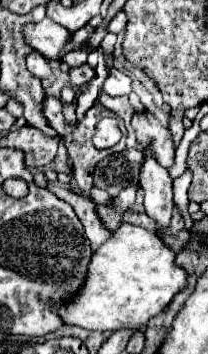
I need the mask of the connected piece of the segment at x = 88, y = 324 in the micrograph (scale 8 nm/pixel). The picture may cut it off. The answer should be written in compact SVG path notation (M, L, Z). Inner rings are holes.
M121 223L113 235L93 253L89 261L89 271L85 277L85 285L67 301L53 301L51 311L61 317L65 325L77 325L89 331L117 331L123 327L145 327L151 317L161 313L167 303L185 289L187 273L175 265L175 253L159 239L157 233L149 233L143 227Z

